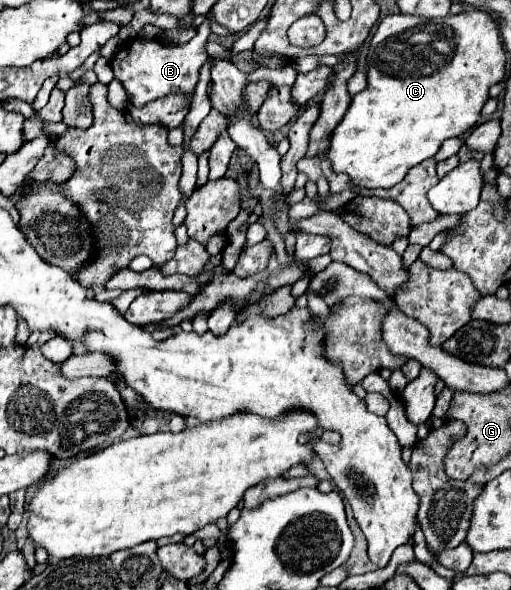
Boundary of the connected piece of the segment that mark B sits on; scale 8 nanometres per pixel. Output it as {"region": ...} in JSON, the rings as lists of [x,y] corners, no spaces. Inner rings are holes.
{"region":[[[204,22],[198,34],[182,46],[170,46],[160,40],[146,40],[146,42],[138,38],[128,40],[128,48],[122,48],[112,60],[114,76],[124,84],[136,108],[142,108],[148,100],[156,100],[172,92],[182,92],[190,96],[194,92],[194,86],[198,84],[200,68],[208,60],[206,54],[208,36],[210,36],[210,22]]]}

